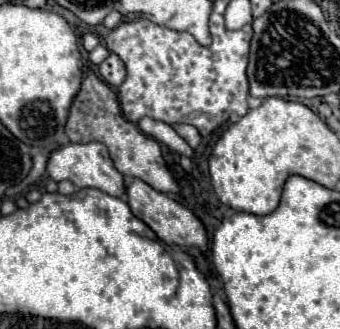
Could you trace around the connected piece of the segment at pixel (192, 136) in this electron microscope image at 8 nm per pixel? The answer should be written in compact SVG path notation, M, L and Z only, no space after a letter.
M174 124L172 128L190 144L190 148L196 148L196 146L200 144L200 134L198 134L198 130L196 130L194 126L188 126L188 124Z

